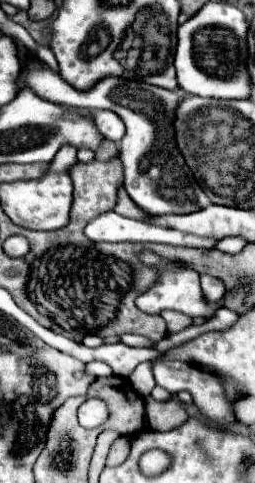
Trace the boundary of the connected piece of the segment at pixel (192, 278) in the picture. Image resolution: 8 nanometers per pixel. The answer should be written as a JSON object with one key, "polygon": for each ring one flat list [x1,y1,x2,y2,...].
{"polygon":[[141,253,141,261,149,267,155,267,161,277,159,281,145,293,141,293,137,297,137,307,145,313,161,313,163,309,173,309,173,311,179,311,179,313,185,313,189,317,211,317,219,307,223,307,223,301,219,303,207,303,203,299,203,293,201,293,201,287,199,287,199,275,195,271,189,271,185,267,177,267,173,265,171,261,165,261,165,259,159,259,159,255,155,253]]}

